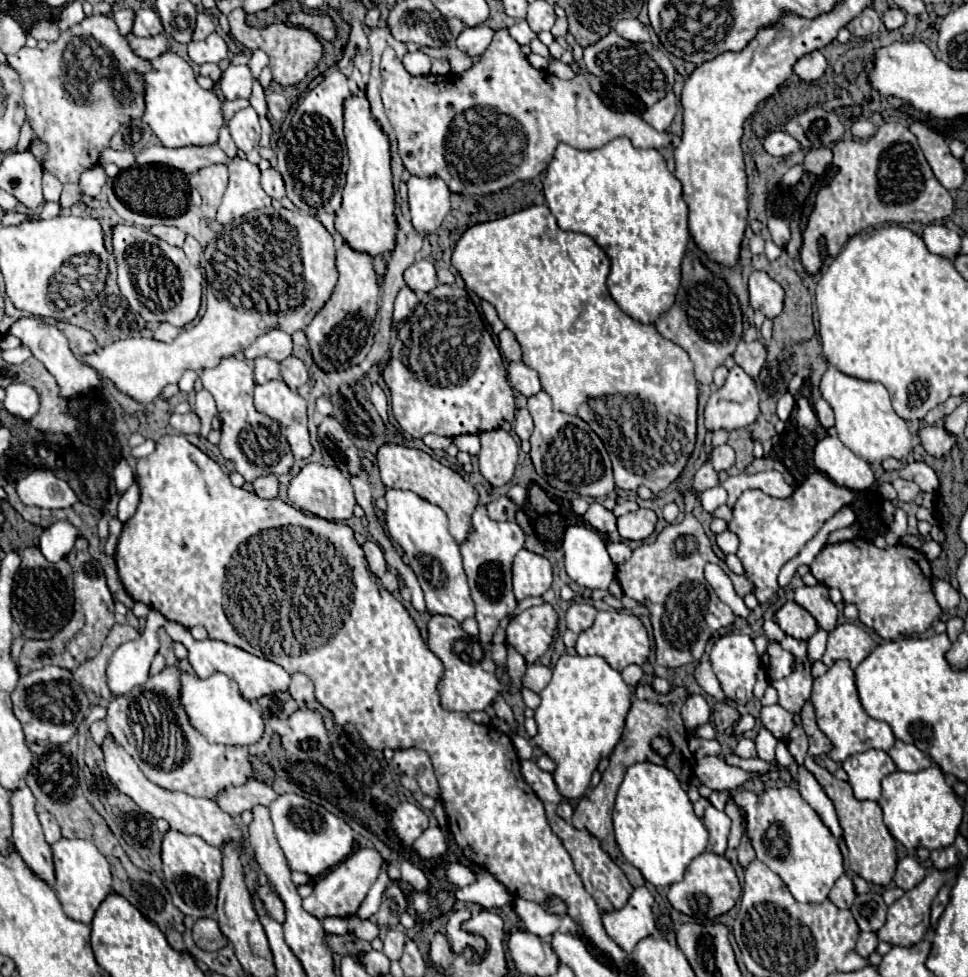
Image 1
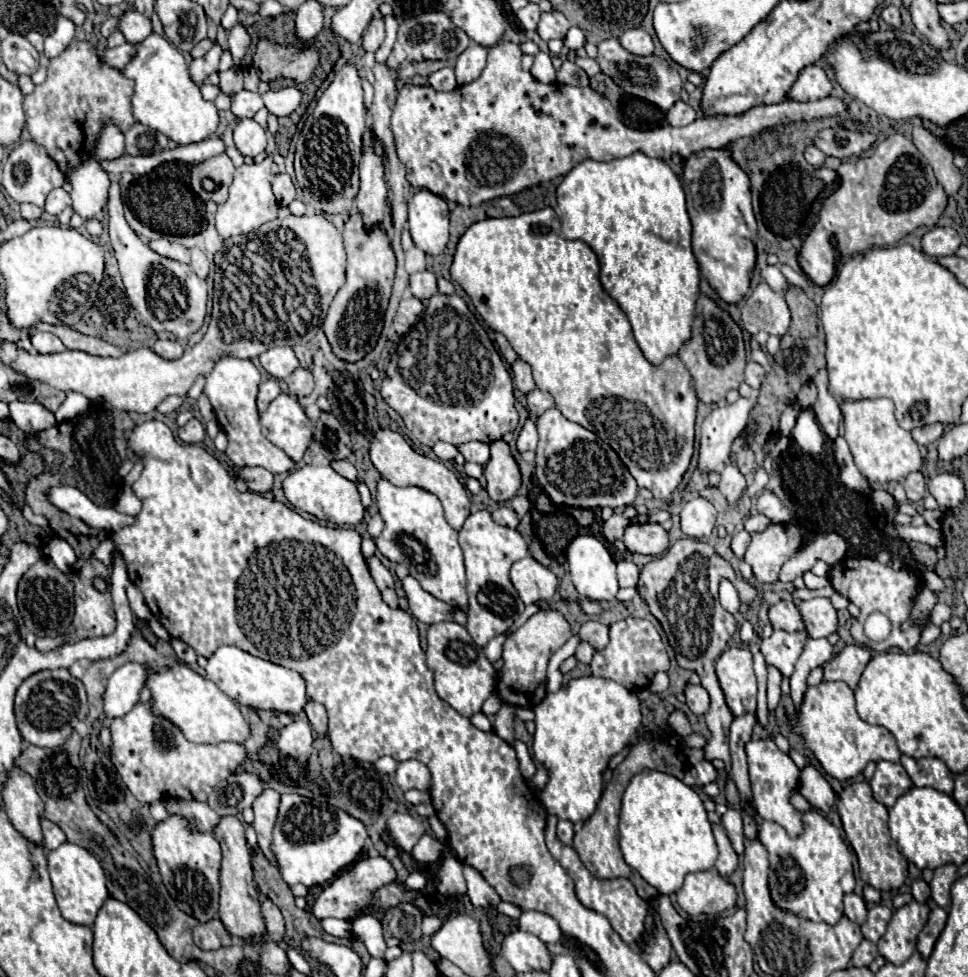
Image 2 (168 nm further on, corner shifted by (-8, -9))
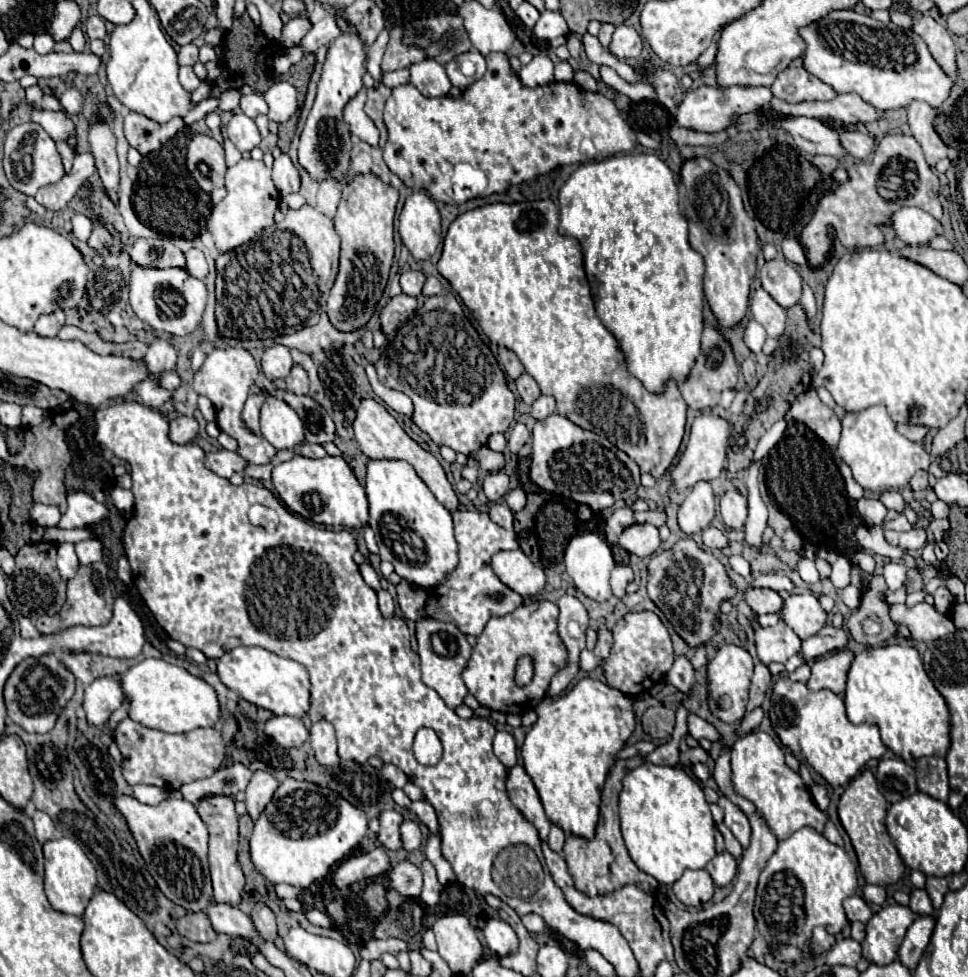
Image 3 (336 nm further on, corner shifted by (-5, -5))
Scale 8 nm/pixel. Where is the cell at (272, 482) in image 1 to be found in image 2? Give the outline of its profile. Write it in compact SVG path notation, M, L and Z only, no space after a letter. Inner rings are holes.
M234 468L232 478L242 478L246 486L258 494L272 490L272 474L266 468Z

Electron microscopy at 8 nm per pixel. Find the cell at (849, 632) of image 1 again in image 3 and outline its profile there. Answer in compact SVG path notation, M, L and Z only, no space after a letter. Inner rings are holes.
M847 648L833 652L825 658L819 658L811 664L811 678L807 682L807 686L811 690L821 690L821 688L829 688L833 692L837 692L839 696L845 694L845 686L847 686L847 672L851 668L855 654Z

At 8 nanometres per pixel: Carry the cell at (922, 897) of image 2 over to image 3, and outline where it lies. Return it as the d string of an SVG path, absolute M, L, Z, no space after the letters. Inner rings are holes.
M915 888L915 890L911 892L909 908L911 908L915 914L919 914L919 916L923 916L923 914L933 914L933 906L931 906L931 900L929 900L929 896L927 896L925 890L917 890L917 888Z

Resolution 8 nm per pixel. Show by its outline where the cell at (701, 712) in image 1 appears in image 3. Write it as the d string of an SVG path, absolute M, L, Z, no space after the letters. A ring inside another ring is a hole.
M683 656L675 658L675 664L671 666L671 670L665 676L665 682L673 684L677 690L691 696L693 688L695 688L695 670L693 670L691 662Z

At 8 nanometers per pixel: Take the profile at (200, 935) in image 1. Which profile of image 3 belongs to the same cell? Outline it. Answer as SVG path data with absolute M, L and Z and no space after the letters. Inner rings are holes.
M187 912L177 922L177 930L191 942L213 942L217 938L217 932L205 912Z

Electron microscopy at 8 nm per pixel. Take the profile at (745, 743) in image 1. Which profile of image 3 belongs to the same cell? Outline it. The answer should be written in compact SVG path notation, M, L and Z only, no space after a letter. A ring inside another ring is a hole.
M749 732L731 746L731 770L735 792L757 806L779 840L805 826L823 832L823 824L827 820L825 812L813 804L809 788L805 788L801 776L785 764L783 750L767 732Z

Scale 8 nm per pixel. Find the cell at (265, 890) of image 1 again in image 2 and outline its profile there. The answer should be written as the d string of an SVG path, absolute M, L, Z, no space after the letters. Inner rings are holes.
M264 900L262 902L262 916L264 916L264 922L266 922L266 934L270 940L274 942L282 942L284 940L284 918L282 918L282 912L276 908L276 904L272 904L272 900Z

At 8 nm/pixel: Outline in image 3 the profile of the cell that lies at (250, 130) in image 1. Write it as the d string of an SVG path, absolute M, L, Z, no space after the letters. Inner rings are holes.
M243 112L233 114L233 118L227 126L227 136L237 146L239 152L251 152L261 142L261 134L259 134L255 122L249 116L245 116Z

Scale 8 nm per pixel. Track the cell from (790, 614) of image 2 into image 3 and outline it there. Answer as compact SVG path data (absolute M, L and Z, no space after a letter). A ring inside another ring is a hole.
M749 588L745 590L745 600L755 614L781 614L783 598L775 590Z

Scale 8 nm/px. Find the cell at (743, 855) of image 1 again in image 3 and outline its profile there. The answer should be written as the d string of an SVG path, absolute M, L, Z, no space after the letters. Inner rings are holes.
M755 664L755 674L751 678L751 692L749 692L749 702L747 702L747 714L761 706L767 690L771 686L771 674L765 664Z

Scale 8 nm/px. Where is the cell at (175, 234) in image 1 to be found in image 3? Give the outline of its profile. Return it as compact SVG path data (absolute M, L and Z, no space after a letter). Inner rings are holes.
M137 238L135 246L129 250L131 262L145 264L145 266L177 266L185 268L185 256L183 252L173 246L169 238Z

